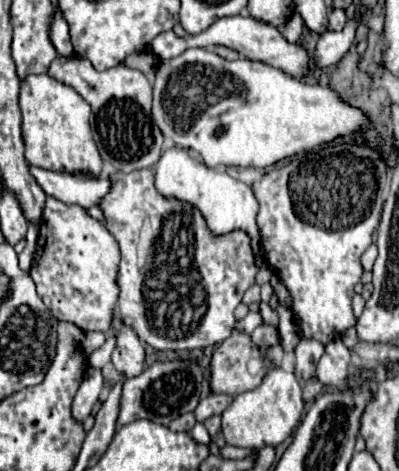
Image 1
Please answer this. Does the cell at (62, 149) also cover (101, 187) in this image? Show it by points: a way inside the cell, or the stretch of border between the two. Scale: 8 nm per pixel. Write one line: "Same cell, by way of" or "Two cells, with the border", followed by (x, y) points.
Two cells, with the border (30, 167), (45, 168), (46, 170), (55, 171), (66, 170), (66, 172), (71, 173), (90, 172), (90, 174), (93, 175), (103, 174)

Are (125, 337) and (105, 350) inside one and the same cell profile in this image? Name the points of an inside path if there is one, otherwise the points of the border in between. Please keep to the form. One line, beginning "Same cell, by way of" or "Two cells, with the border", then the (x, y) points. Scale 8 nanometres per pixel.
Two cells, with the border (110, 335), (113, 336), (115, 339), (115, 348), (112, 352), (110, 360)

